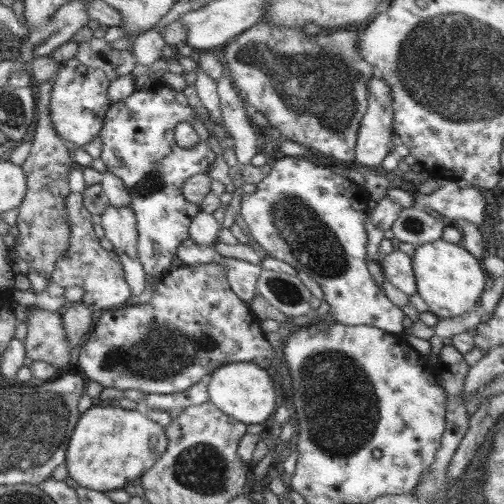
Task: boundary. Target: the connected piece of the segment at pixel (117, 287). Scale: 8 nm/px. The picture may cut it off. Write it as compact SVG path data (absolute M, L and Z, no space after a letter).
M70 192L66 198L66 211L68 211L71 238L68 250L60 260L56 261L51 276L52 283L56 282L64 288L74 285L84 288L82 301L95 315L127 304L131 299L130 285L126 284L124 279L124 269L119 256L99 244L90 220L92 214L83 205L81 193Z

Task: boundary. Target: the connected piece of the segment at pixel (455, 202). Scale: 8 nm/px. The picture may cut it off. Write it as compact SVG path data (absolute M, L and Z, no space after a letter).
M455 180L441 182L438 190L431 194L416 192L413 206L429 212L435 211L438 215L444 216L448 223L454 224L463 218L480 228L486 216L486 200L483 192L476 186L461 188Z

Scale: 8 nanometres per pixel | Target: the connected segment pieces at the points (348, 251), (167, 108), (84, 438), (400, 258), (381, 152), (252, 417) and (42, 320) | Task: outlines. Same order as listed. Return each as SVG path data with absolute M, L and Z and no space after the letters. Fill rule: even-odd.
M283 155L273 159L272 170L256 185L255 192L243 193L239 213L248 224L252 240L267 252L267 256L287 262L318 282L324 292L322 299L328 302L330 314L336 322L349 327L359 324L375 326L388 334L399 336L404 330L402 322L405 315L400 307L386 297L384 289L376 284L366 263L367 234L364 223L370 211L368 191L336 174L332 166L318 165L306 157Z
M159 80L147 87L139 86L128 98L110 105L105 114L102 128L98 133L98 138L102 142L101 159L107 171L118 176L130 193L130 204L137 218L136 228L139 234L137 255L146 274L160 278L170 271L174 255L177 254L182 242L189 238L190 223L201 210L199 204L192 203L184 197L182 187L185 180L191 176L208 173L216 158L213 146L208 144L211 135L212 133L200 121L199 115L189 106L183 92L176 92ZM181 122L191 124L200 136L200 141L194 147L182 147L176 143L174 127Z
M94 403L82 414L76 423L73 436L70 437L65 453L68 477L80 487L109 493L111 490L124 489L128 478L124 464L130 456L140 458L144 466L151 468L167 448L168 440L164 427L152 421L143 410L128 410L114 405L101 406ZM156 437L158 443L154 448L156 457L151 455L150 438Z
M393 250L380 259L385 280L390 281L404 294L417 293L417 284L412 268L412 257L400 250Z
M380 76L368 79L367 112L362 117L355 146L355 160L363 166L380 166L389 152L394 152L392 138L394 113L391 89Z
M234 362L216 368L207 377L208 401L246 425L260 424L276 409L274 381L268 369L250 362Z
M32 305L29 309L25 352L34 361L46 361L57 369L69 371L74 367L75 353L70 350L60 314Z

